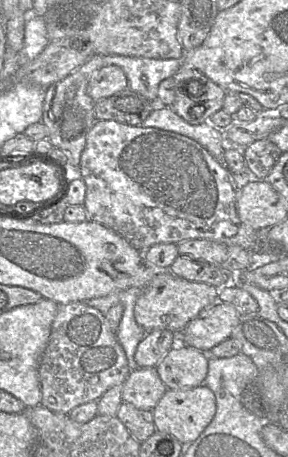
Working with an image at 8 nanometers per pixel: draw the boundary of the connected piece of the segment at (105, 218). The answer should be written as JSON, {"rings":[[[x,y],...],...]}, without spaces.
{"rings":[[[97,120],[87,134],[86,145],[80,157],[78,170],[74,173],[74,176],[79,176],[86,185],[86,195],[83,206],[86,210],[88,221],[96,222],[113,230],[142,253],[155,244],[177,244],[188,239],[208,239],[222,243],[227,247],[240,246],[247,250],[262,250],[260,249],[259,231],[264,230],[254,230],[246,226],[242,223],[237,213],[236,200],[240,181],[228,171],[223,163],[216,160],[203,146],[182,134],[140,125],[131,126],[112,120]]]}

